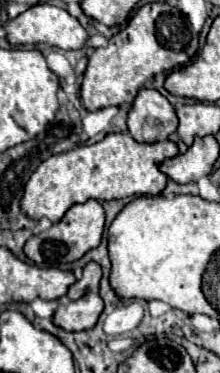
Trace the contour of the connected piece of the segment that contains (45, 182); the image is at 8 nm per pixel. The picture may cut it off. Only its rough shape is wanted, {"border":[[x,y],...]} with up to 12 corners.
{"border":[[110,133],[44,161],[22,211],[58,223],[72,205],[158,195],[174,141]]}

